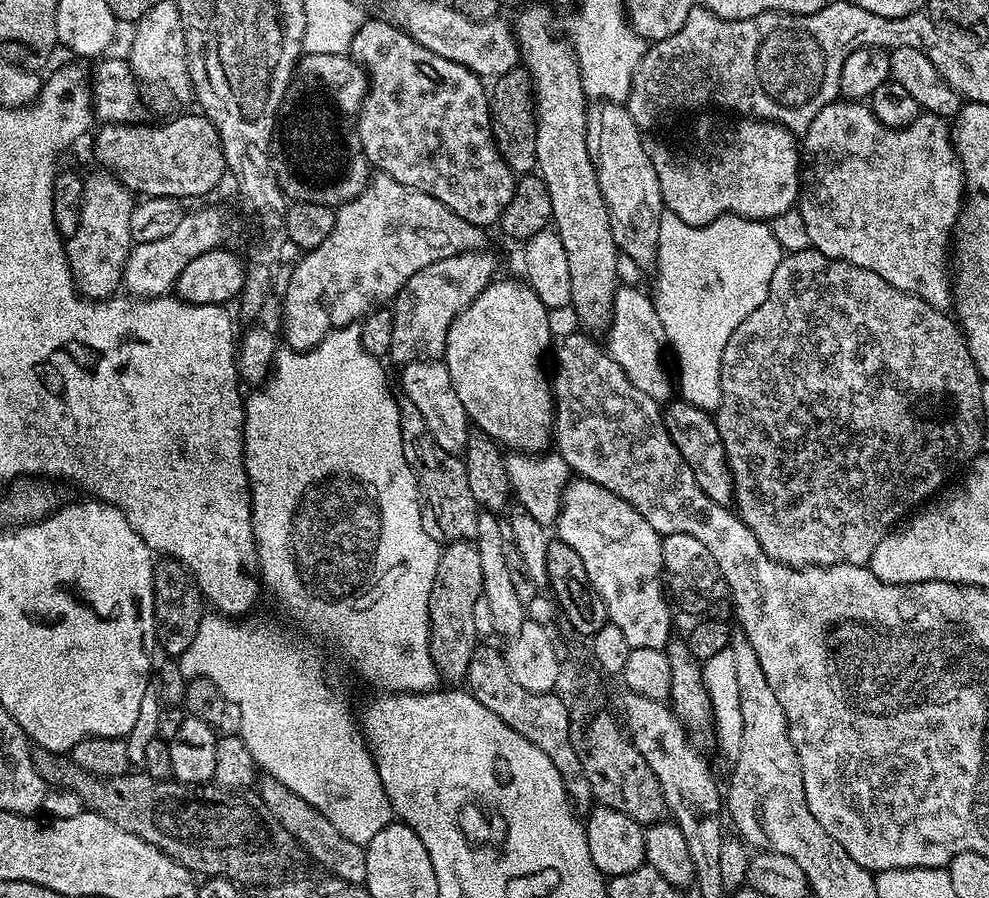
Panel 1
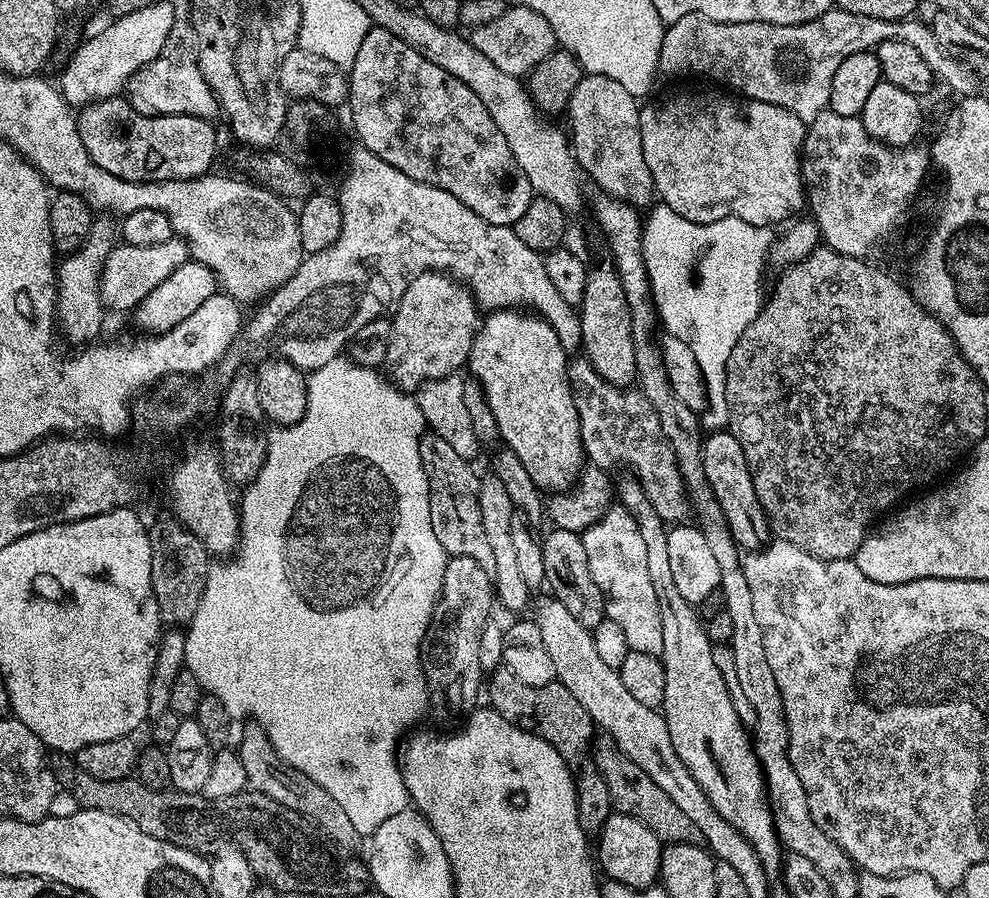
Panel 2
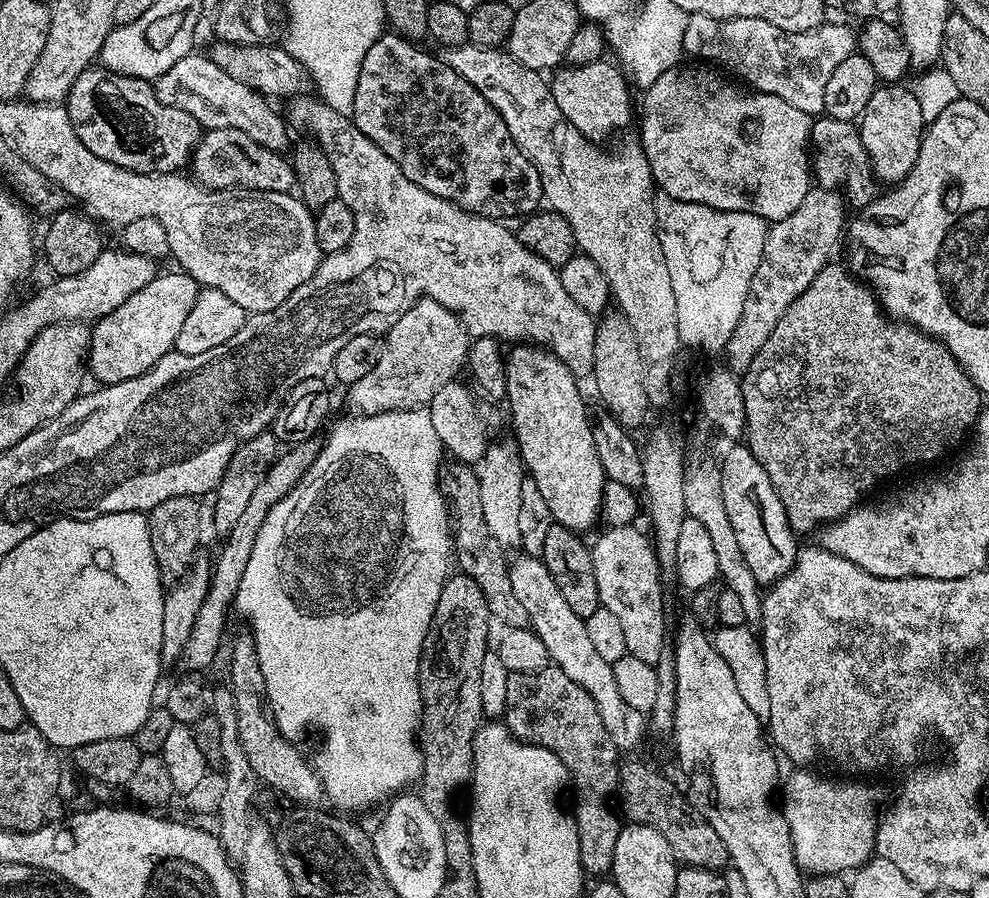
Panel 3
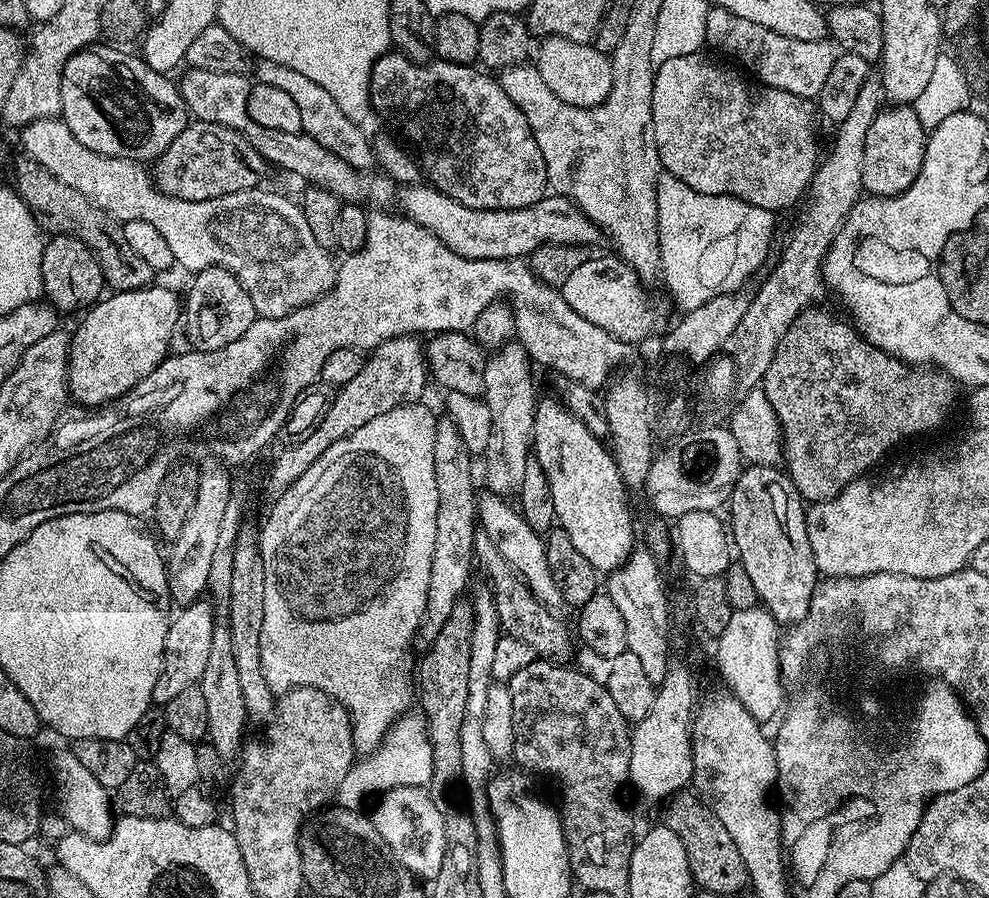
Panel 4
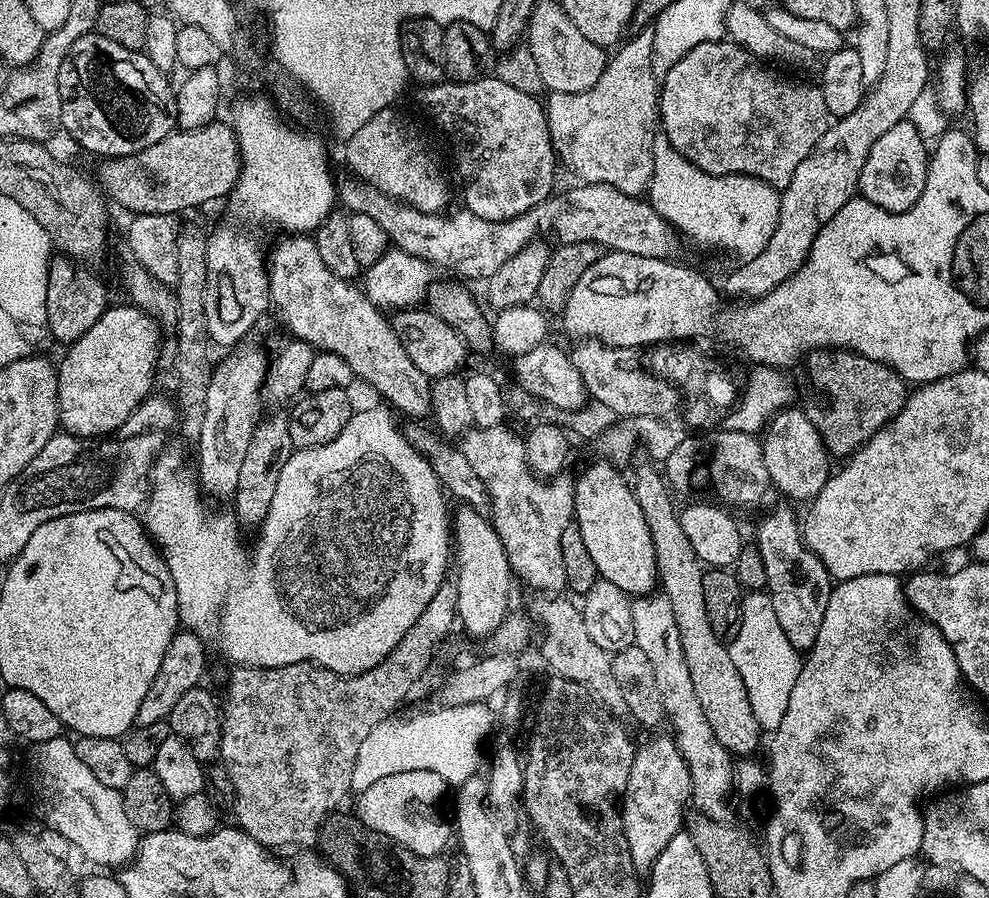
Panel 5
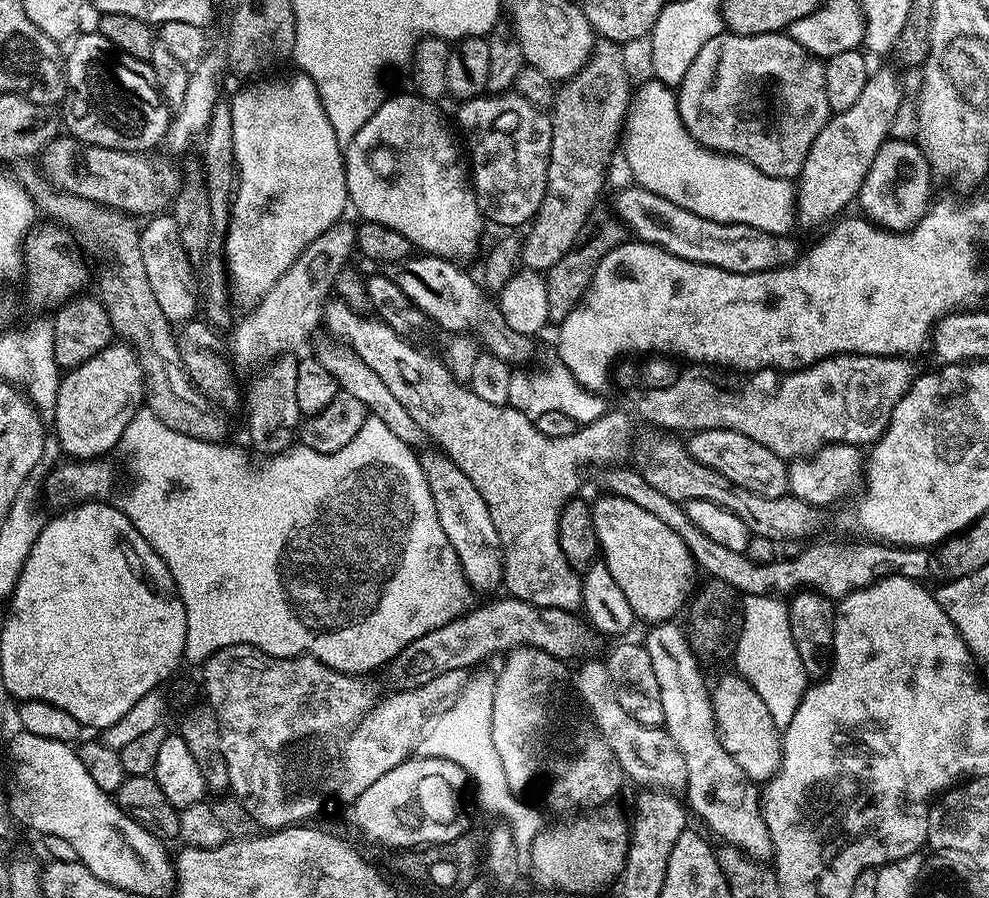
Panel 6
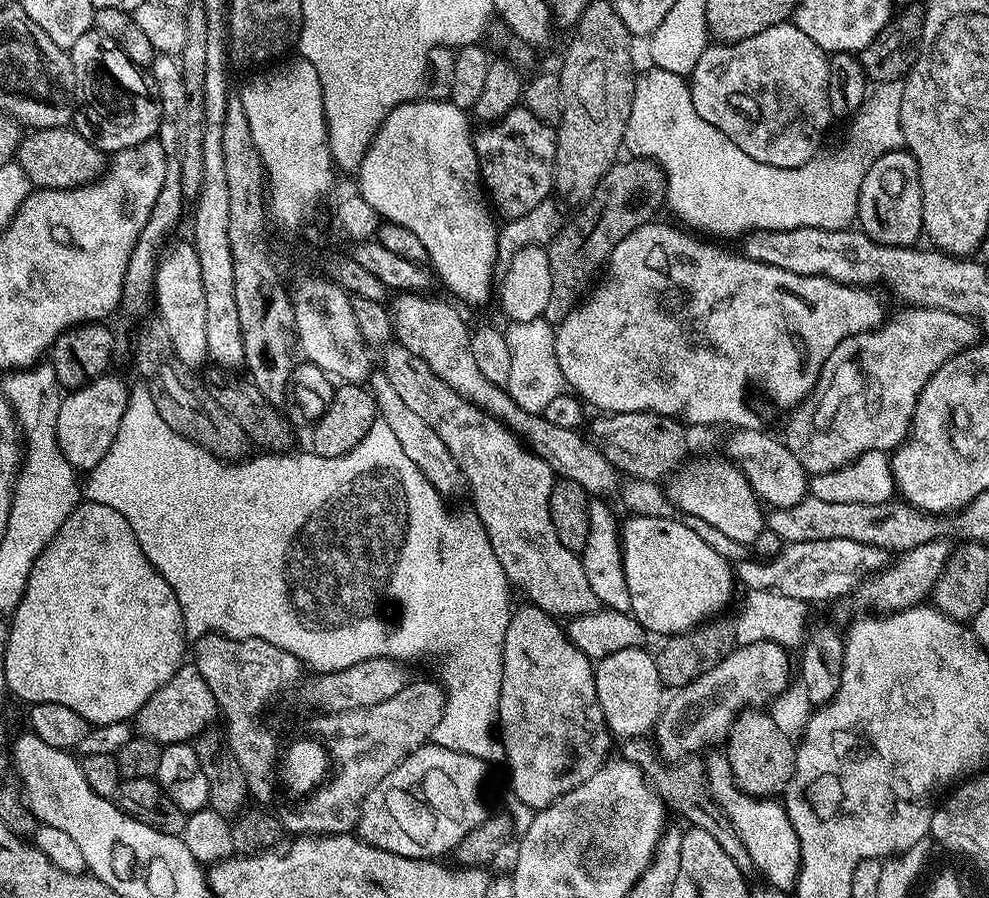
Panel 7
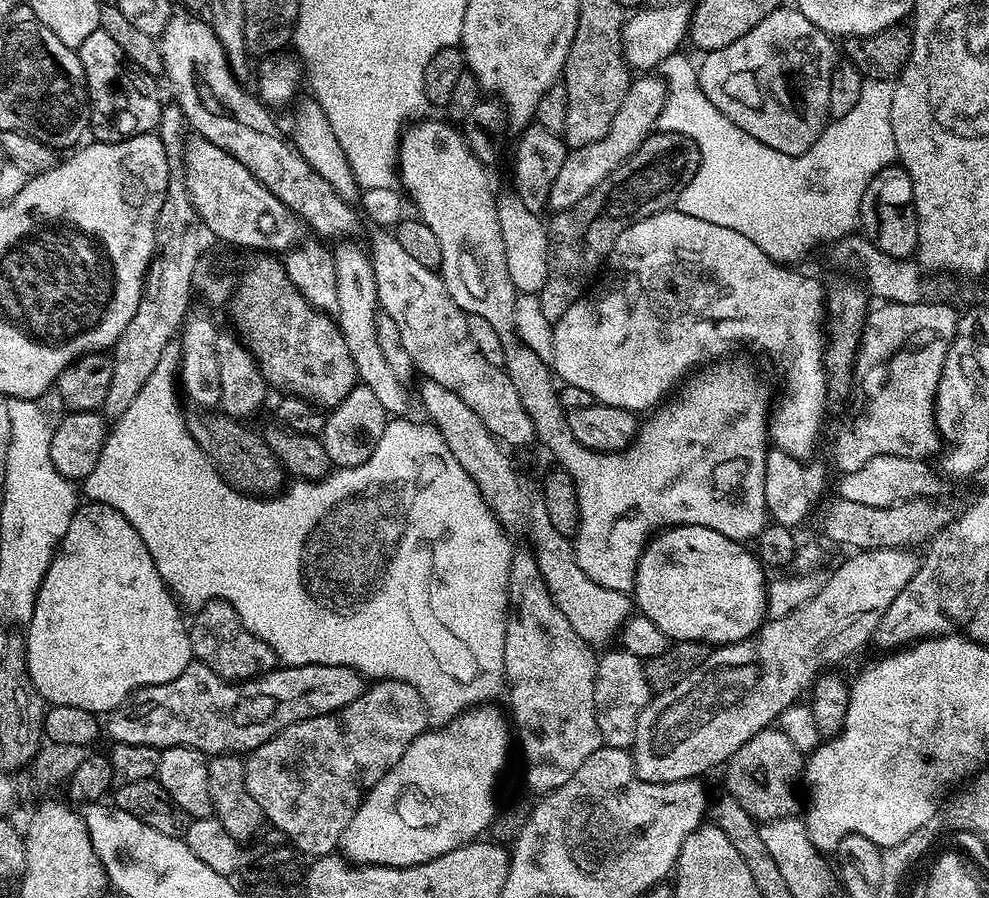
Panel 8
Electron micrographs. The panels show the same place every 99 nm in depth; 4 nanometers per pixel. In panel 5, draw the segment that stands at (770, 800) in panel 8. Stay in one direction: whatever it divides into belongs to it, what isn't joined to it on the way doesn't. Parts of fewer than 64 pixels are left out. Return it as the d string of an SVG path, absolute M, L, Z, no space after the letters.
M644 462L637 470L632 493L638 498L638 506L646 518L646 526L654 542L658 584L663 595L670 598L674 622L678 622L682 654L686 654L686 667L694 681L694 694L698 694L702 714L706 714L706 722L710 722L714 738L722 742L727 752L742 758L751 757L755 753L752 751L760 744L762 729L754 718L754 710L750 710L750 698L742 683L742 676L738 674L738 666L734 666L730 658L728 644L714 630L714 626L710 626L710 614L706 614L706 598L702 590L705 565L696 559L694 546L690 546L690 538L686 538L686 530L680 522L678 508L672 505L673 497L665 477L661 473L659 476L651 467L655 468L651 463Z

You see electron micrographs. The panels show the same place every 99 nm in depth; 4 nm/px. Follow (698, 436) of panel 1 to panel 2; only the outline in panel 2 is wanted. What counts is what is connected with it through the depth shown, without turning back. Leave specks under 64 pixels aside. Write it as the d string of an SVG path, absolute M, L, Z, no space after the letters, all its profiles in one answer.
M721 430L707 433L703 437L703 442L702 466L710 482L710 490L714 490L718 506L722 506L724 521L728 523L728 529L732 532L737 545L748 550L767 545L770 540L768 520L758 502L758 494L754 494L754 482L748 473L746 454L742 454L738 438L734 438L731 431Z

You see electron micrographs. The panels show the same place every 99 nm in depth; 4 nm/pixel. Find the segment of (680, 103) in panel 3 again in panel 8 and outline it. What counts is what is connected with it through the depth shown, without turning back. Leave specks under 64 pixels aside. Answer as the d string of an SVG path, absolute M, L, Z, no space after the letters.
M781 6L750 34L699 61L700 89L750 138L758 138L770 150L797 156L814 146L830 120L830 78L838 63L838 48L832 44L833 37L818 30L799 8Z

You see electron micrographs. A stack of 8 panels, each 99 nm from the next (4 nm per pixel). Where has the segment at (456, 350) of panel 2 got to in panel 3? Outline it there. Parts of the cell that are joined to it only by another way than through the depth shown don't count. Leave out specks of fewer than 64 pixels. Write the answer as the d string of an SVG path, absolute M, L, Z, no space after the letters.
M427 298L417 300L410 310L406 310L406 314L402 314L398 322L394 322L394 326L388 329L382 343L382 358L378 358L374 370L370 370L366 378L358 378L358 382L346 388L348 404L356 411L353 413L360 416L423 408L431 402L434 394L438 394L438 390L442 390L442 386L453 383L459 377L456 375L460 371L464 372L468 363L470 337L466 326L450 310L446 310L446 306Z

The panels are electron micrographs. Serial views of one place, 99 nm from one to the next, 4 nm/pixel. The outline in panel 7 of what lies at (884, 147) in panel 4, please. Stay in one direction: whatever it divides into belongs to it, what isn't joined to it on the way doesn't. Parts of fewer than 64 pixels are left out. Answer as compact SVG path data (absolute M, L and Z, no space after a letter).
M907 150L882 154L870 166L862 178L862 190L858 194L856 218L859 227L874 242L911 248L921 239L924 231L922 218L922 186L918 174L918 162Z

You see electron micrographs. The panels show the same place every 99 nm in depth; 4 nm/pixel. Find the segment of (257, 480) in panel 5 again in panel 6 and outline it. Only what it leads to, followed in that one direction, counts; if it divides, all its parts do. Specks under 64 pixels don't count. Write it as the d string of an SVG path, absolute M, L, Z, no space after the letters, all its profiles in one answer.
M295 355L277 356L252 384L252 393L248 396L248 436L252 439L251 451L261 452L261 457L287 452L297 439L302 423L302 413L298 406L299 365L300 360Z

